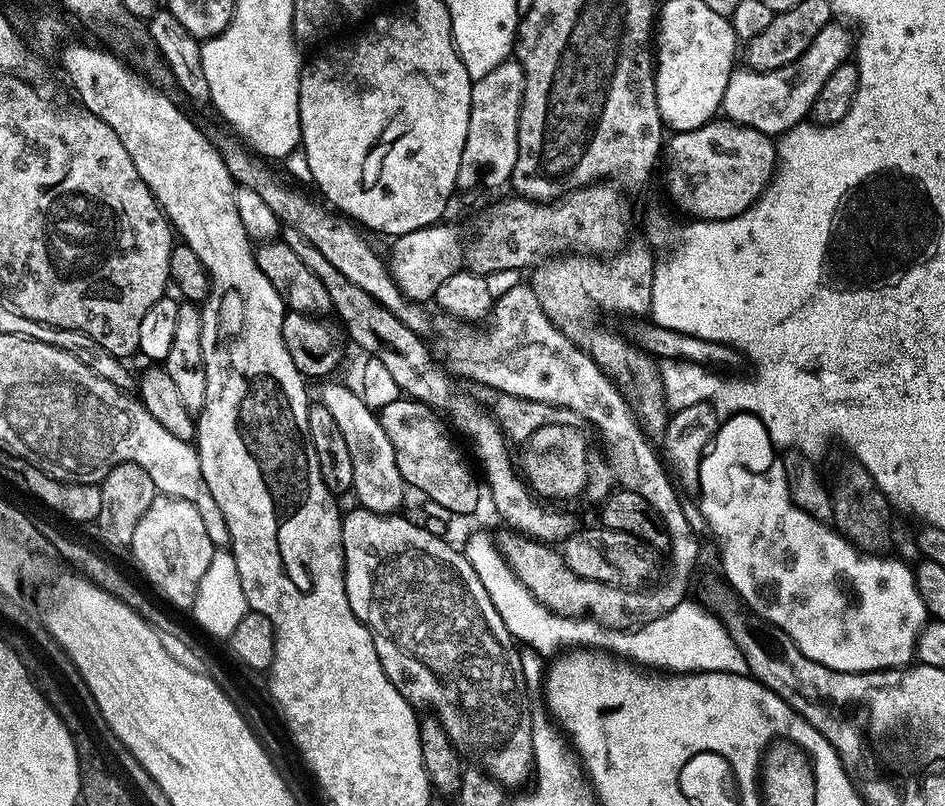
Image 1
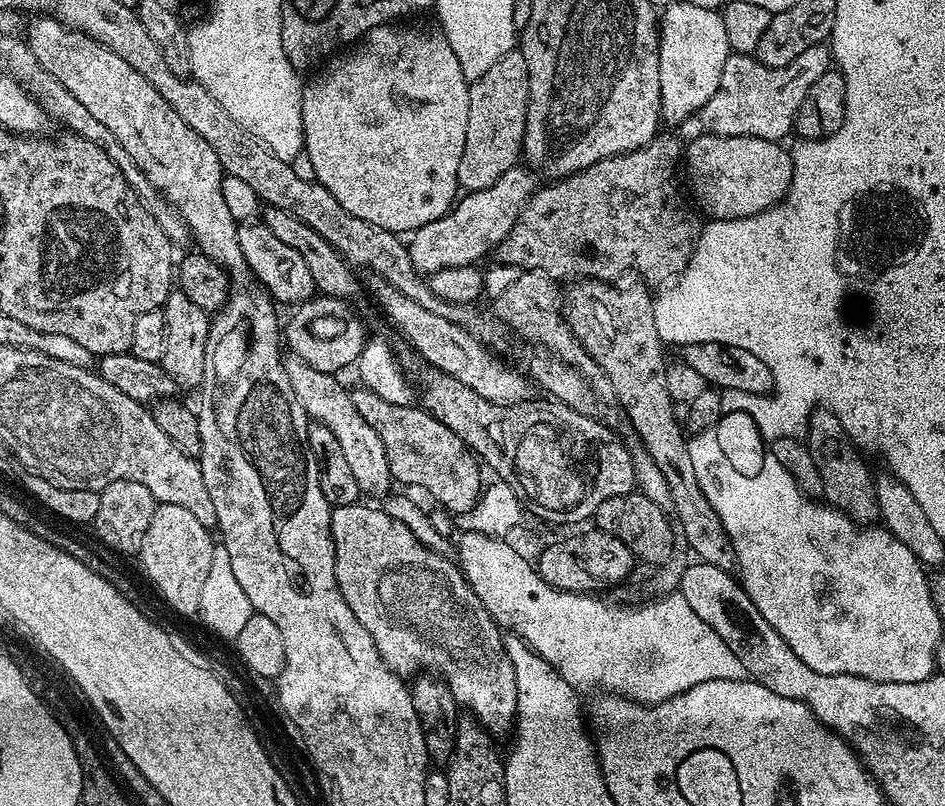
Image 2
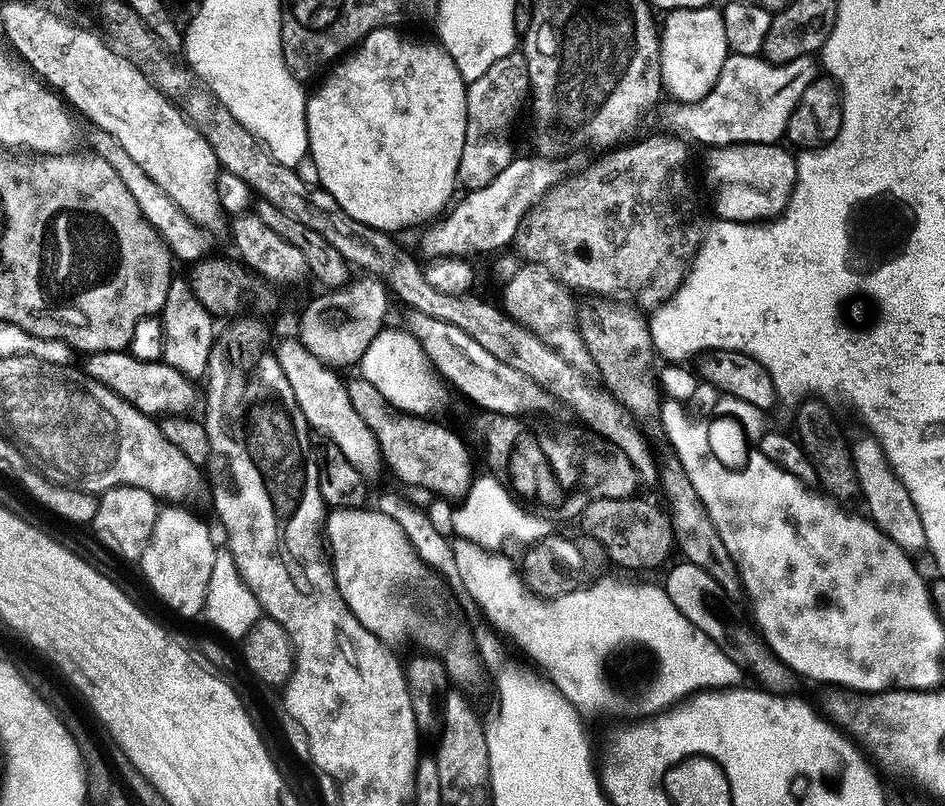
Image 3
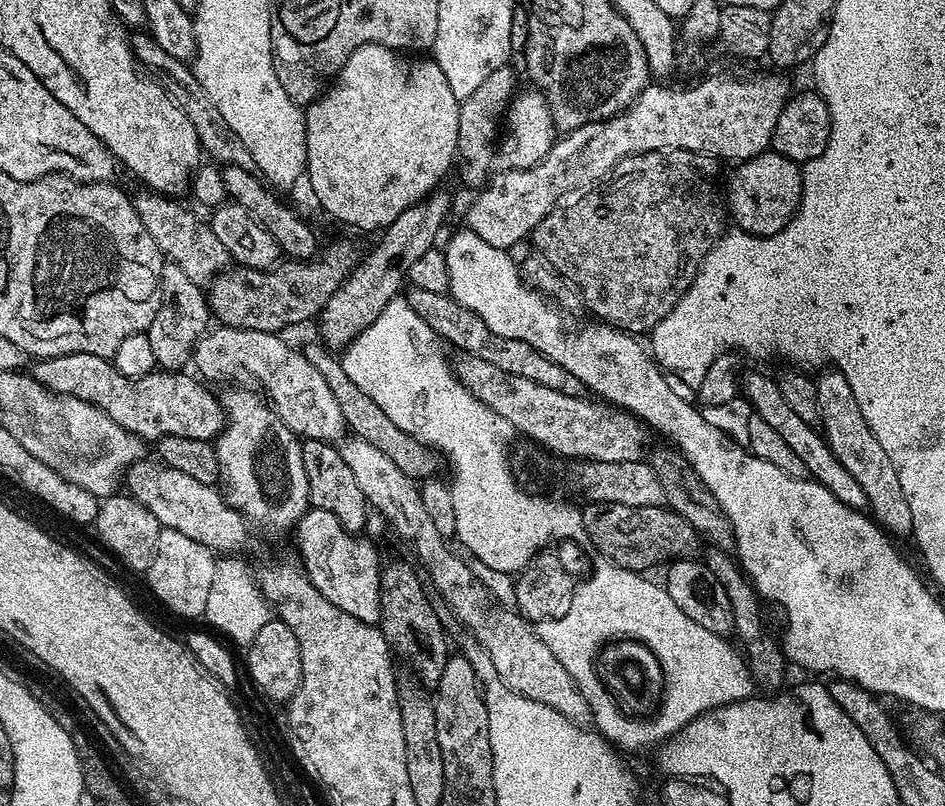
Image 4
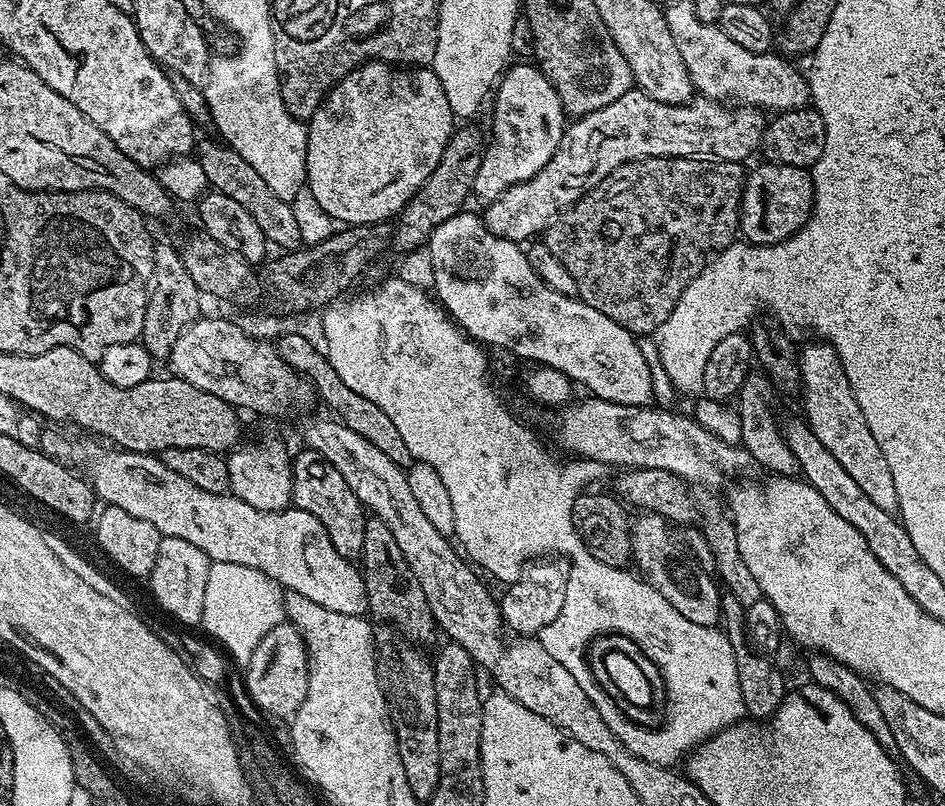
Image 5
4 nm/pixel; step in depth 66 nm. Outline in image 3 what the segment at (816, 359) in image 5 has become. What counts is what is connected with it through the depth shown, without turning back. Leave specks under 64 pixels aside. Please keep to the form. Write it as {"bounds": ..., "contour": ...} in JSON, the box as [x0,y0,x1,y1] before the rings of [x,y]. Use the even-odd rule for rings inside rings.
{"bounds":[850,434,926,554],"contour":[[[864,434],[861,440],[852,440],[850,444],[852,465],[856,471],[856,483],[859,495],[864,495],[866,515],[873,524],[886,534],[903,552],[917,554],[926,548],[926,530],[922,526],[922,518],[914,506],[914,498],[906,490],[906,486],[898,478],[898,474],[890,466],[882,446],[871,434]]]}

